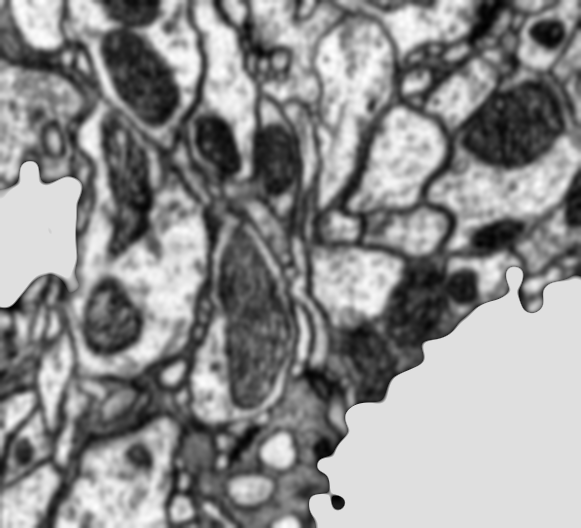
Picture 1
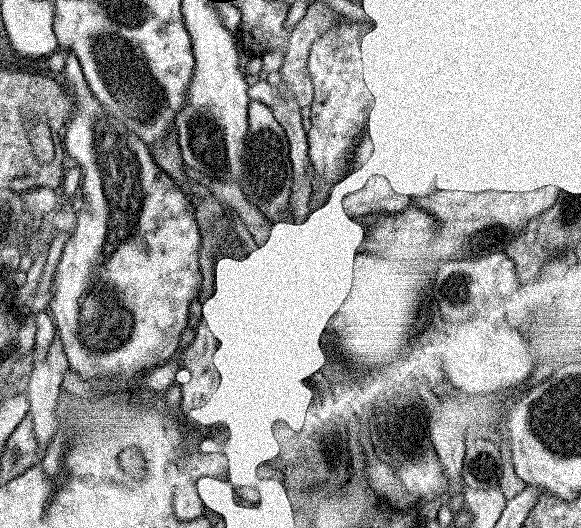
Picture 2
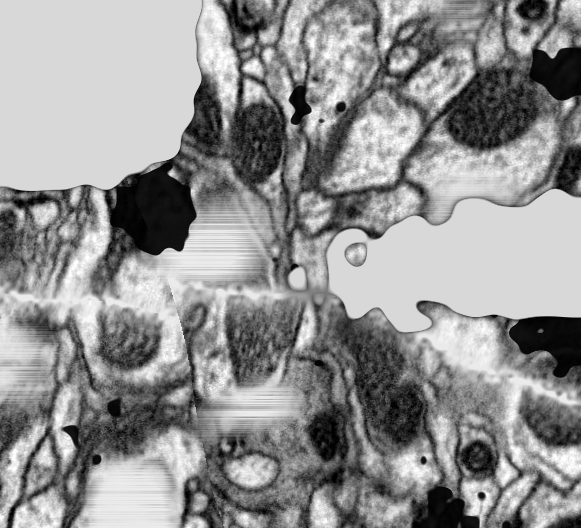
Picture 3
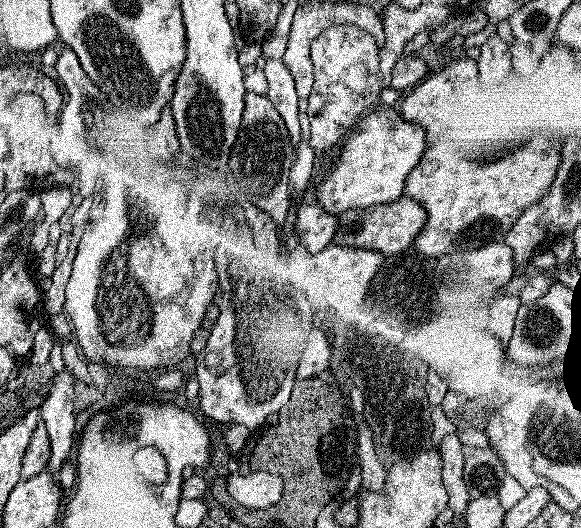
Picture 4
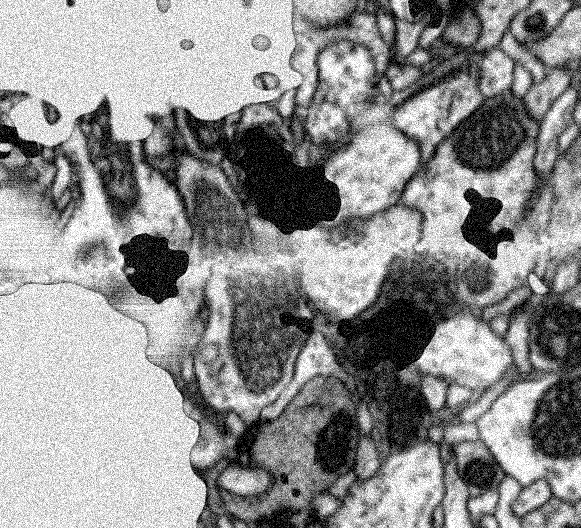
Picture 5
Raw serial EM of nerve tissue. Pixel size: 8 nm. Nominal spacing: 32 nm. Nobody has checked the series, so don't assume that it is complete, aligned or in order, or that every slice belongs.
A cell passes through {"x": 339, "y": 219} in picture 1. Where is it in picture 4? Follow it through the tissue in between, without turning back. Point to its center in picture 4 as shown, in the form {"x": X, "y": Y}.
{"x": 314, "y": 228}

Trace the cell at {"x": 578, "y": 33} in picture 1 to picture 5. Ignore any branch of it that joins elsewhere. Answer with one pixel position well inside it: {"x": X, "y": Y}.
{"x": 539, "y": 99}

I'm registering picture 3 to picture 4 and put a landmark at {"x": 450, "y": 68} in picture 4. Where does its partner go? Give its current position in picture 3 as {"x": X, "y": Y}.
{"x": 445, "y": 53}

